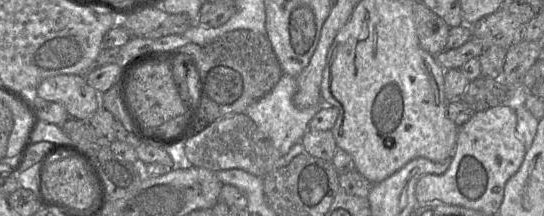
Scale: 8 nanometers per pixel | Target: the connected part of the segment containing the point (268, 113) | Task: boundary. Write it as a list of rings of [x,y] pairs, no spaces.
[[[283,74],[274,88],[256,103],[250,105],[245,114],[255,122],[258,128],[265,133],[280,151],[281,158],[275,163],[275,169],[287,166],[296,156],[305,152],[300,142],[309,129],[309,123],[319,112],[321,105],[306,109],[297,109],[293,104],[293,96],[297,91],[296,77]]]

